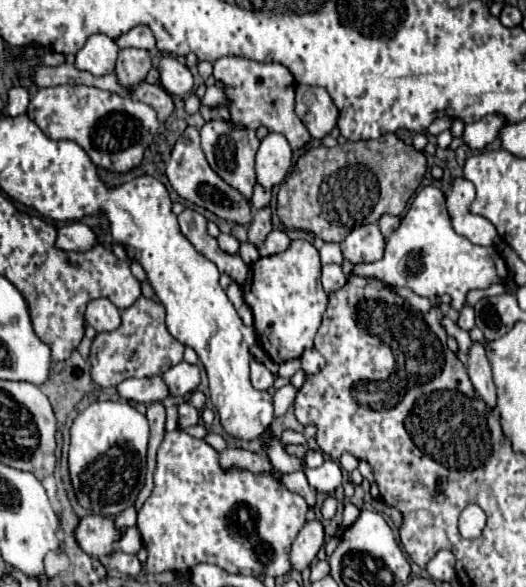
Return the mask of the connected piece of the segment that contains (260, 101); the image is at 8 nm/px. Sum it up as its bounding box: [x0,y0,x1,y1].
[214,57,312,151]

